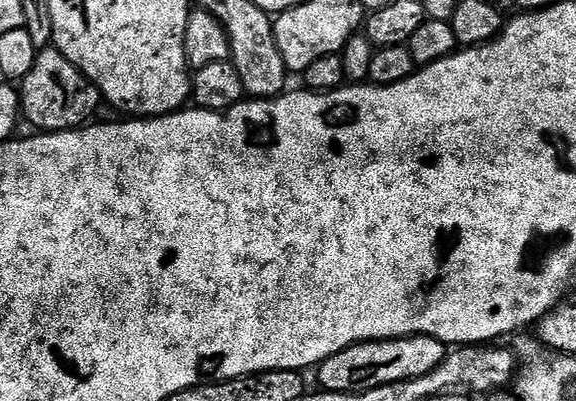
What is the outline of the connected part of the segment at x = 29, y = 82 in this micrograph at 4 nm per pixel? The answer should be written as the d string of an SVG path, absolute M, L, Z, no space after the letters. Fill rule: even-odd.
M56 47L40 50L35 59L35 67L19 83L21 111L24 120L34 125L34 130L47 133L62 133L65 129L82 128L89 117L100 105L103 105L101 92L83 75L71 59L67 59Z

